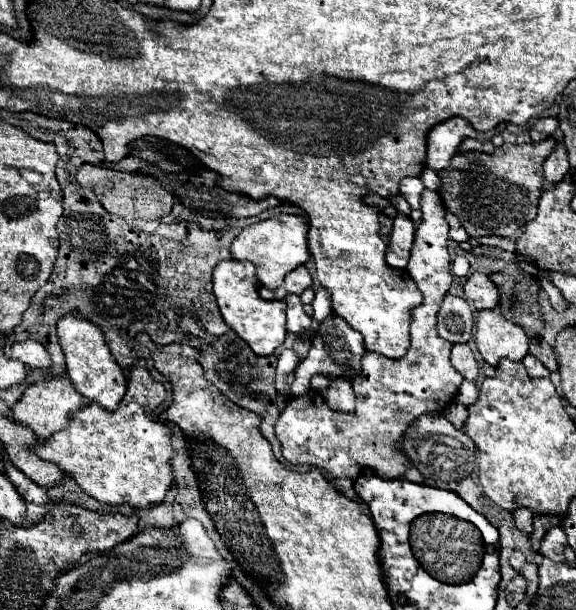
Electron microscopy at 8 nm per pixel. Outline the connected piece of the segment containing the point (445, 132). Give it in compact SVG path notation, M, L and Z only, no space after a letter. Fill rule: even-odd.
M452 117L440 125L436 125L430 133L428 133L428 159L426 159L426 167L432 171L442 171L446 169L446 165L450 163L450 157L458 151L460 143L466 137L478 139L478 141L486 141L492 139L492 135L501 133L506 129L506 124L501 123L488 133L478 133L474 129L470 129L468 121L460 121L460 117Z

